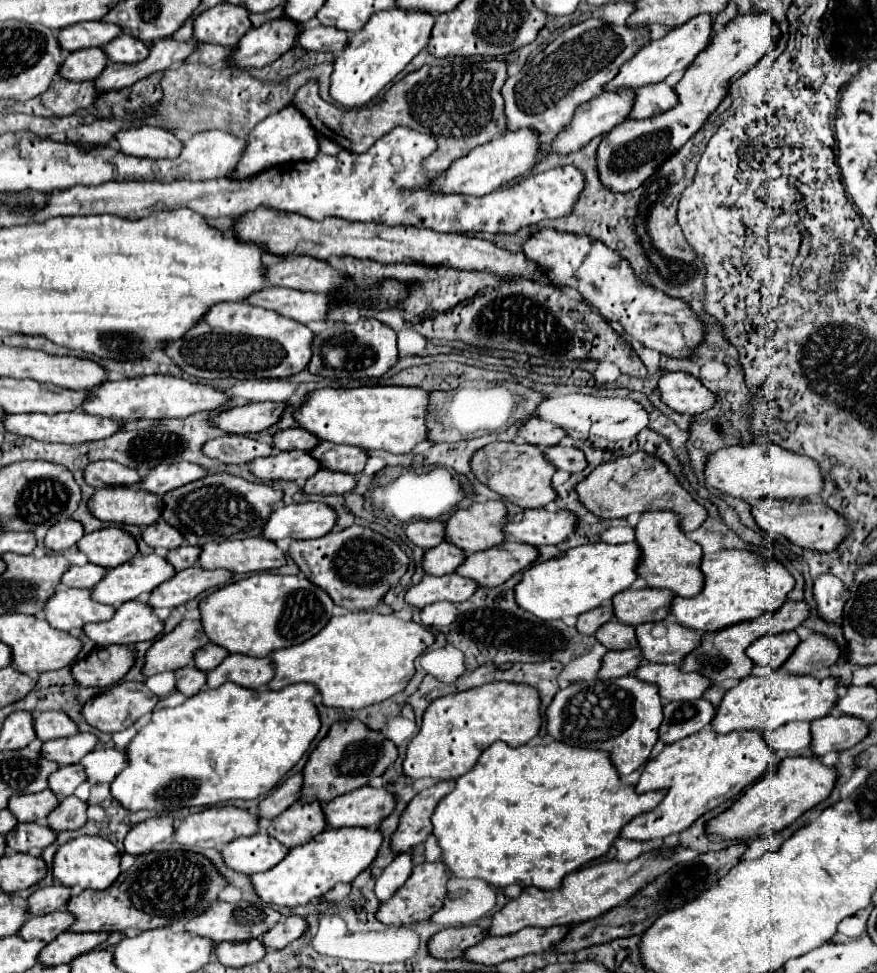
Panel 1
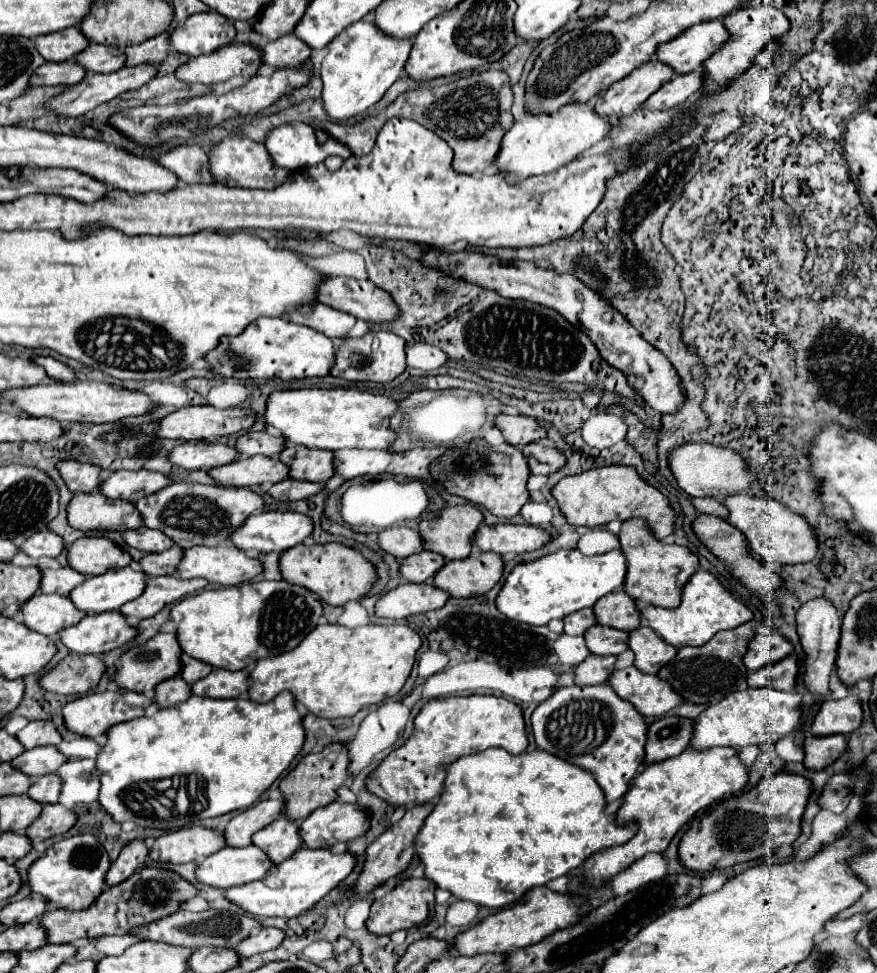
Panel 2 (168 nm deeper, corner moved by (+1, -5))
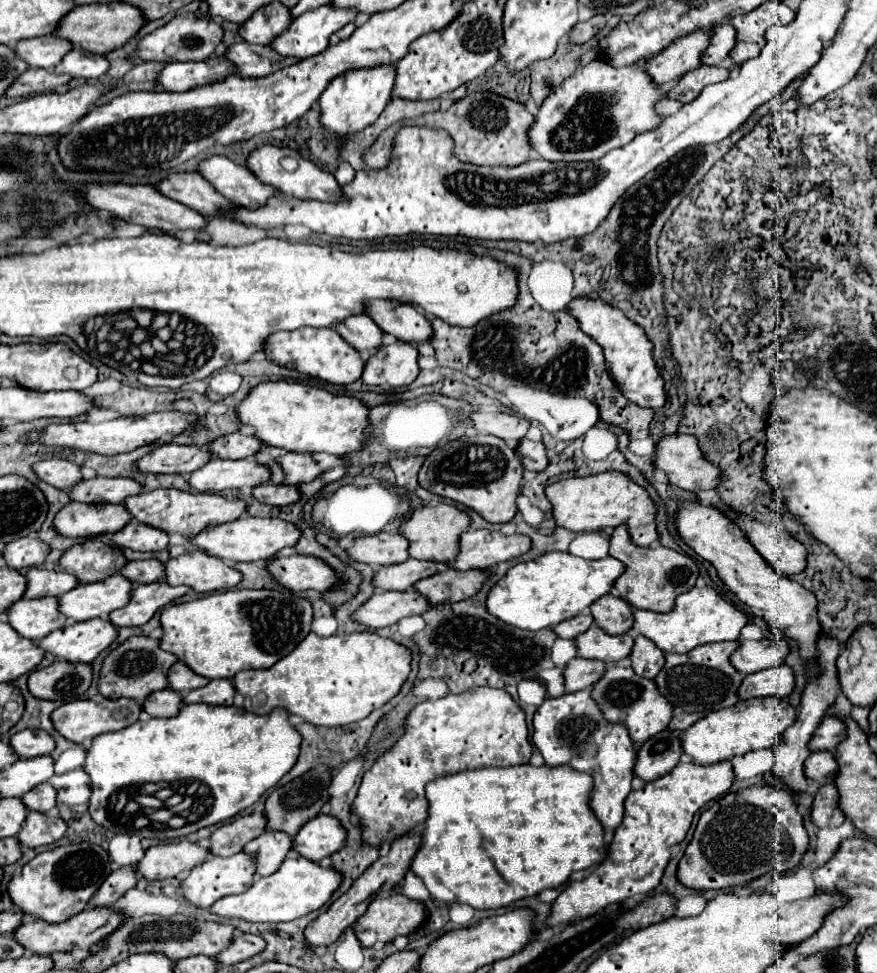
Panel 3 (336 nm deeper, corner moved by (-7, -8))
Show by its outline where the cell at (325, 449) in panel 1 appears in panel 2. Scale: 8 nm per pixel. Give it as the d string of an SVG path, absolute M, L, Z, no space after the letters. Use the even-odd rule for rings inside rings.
M288 444L280 452L280 460L288 466L288 478L294 480L310 480L310 482L326 482L334 474L332 452L314 450L306 446Z

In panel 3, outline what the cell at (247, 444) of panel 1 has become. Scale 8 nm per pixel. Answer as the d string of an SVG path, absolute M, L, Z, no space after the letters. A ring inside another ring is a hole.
M166 443L156 447L144 459L138 461L142 473L178 473L186 475L212 459L212 453L206 447L184 447L176 443Z

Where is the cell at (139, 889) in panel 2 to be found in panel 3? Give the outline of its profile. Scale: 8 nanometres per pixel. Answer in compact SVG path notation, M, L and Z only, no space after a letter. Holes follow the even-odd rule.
M92 907L92 909L78 913L76 917L70 917L68 921L56 923L56 925L48 925L46 921L36 921L34 917L26 917L24 923L16 929L14 937L18 939L18 943L22 943L28 951L32 951L36 955L52 955L56 951L88 949L90 945L106 939L112 931L116 931L118 925L124 923L124 919L126 919L126 915L122 915L120 911L116 911L112 907Z

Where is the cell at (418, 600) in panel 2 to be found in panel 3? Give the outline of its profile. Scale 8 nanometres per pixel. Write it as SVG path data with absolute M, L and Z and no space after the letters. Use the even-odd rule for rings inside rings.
M412 589L384 591L384 593L372 595L368 603L364 603L352 617L358 623L368 625L370 629L380 629L380 627L390 627L404 617L422 615L430 607L432 605L428 603L428 599Z

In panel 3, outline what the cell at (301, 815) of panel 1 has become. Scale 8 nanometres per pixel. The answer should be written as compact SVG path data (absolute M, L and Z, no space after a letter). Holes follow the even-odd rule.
M266 831L260 837L246 843L246 853L258 853L258 875L272 875L278 871L286 855L292 851L294 837L280 831Z

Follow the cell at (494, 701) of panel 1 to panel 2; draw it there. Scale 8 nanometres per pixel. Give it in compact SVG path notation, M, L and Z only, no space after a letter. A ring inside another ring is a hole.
M484 694L432 698L416 714L412 736L400 748L392 750L366 778L366 788L392 806L408 806L412 802L426 804L436 800L442 792L442 766L488 748L504 748L510 754L520 754L526 746L526 726L518 704Z

